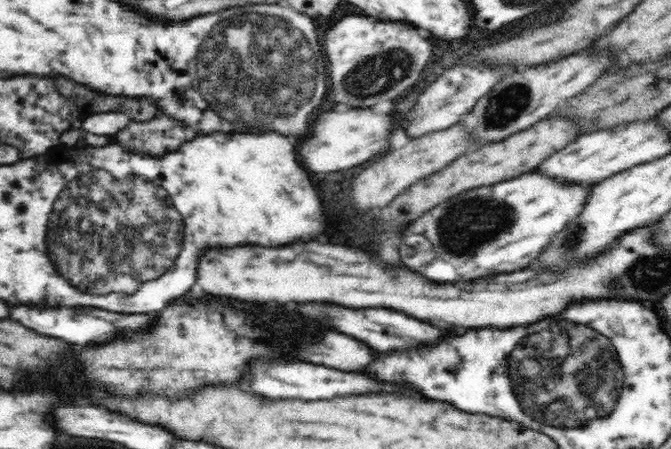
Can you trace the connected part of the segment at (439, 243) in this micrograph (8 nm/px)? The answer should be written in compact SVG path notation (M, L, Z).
M524 176L474 188L438 204L402 234L398 258L434 284L472 280L514 272L539 255L553 234L579 215L591 188L556 188L540 176Z

